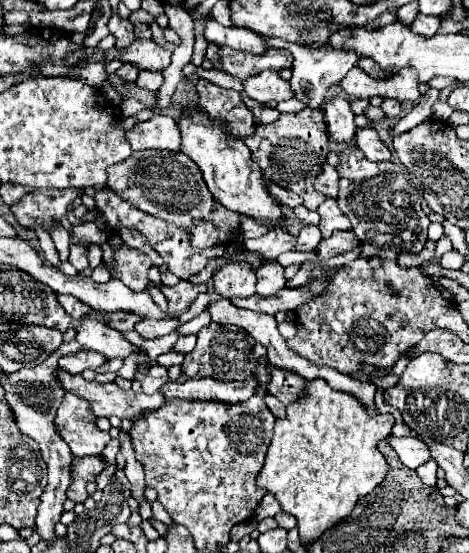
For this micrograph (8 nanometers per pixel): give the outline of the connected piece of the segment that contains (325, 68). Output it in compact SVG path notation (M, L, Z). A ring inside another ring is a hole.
M340 33L330 39L326 51L324 51L324 49L322 49L322 51L308 51L306 47L302 47L302 45L298 47L296 43L290 43L275 37L260 36L267 44L268 49L283 48L292 53L292 77L290 77L290 87L292 87L292 91L294 91L292 97L298 99L298 101L302 101L302 103L304 103L306 107L310 107L310 109L322 107L322 103L326 101L328 89L330 89L332 85L340 83L340 81L346 77L346 73L356 65L356 55L354 55L354 53L352 53L352 55L350 55L350 53L344 53L344 51L342 51L342 45L338 45L338 43L342 43L342 39L344 39L344 37L340 37Z

